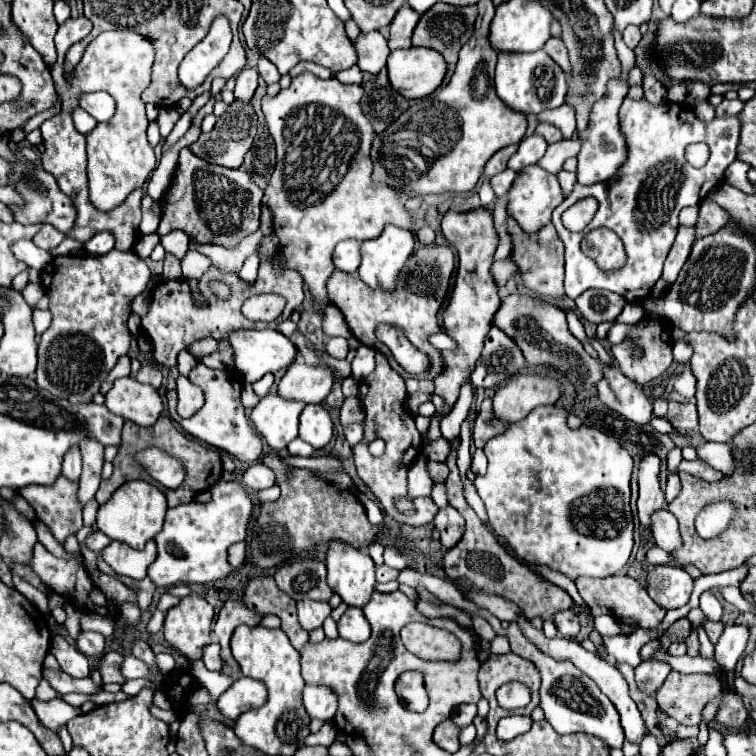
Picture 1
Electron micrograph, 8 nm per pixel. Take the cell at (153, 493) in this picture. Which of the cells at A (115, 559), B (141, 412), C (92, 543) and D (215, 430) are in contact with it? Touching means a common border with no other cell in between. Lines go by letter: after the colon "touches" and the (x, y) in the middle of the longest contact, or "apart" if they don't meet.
A: touches (132, 546)
B: apart
C: touches (104, 533)
D: apart

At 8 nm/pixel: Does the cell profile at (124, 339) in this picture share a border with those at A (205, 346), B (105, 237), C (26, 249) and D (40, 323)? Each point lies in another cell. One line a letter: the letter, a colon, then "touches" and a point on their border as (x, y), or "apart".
A: apart
B: touches (99, 254)
C: touches (47, 264)
D: touches (49, 325)

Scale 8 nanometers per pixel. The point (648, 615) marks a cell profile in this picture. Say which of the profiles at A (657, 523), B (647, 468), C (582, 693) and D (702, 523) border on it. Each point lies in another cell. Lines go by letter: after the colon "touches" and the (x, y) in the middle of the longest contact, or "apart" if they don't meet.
A: apart
B: apart
C: apart
D: apart

